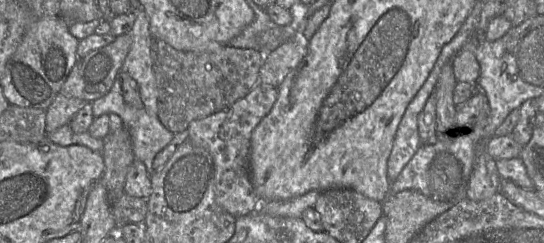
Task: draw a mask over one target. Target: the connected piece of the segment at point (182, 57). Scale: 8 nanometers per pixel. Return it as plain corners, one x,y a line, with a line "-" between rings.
152,38
152,69
158,90
160,122
172,133
187,132
192,121
229,108
259,83
264,56
254,49
229,45
205,52
180,51
163,40

